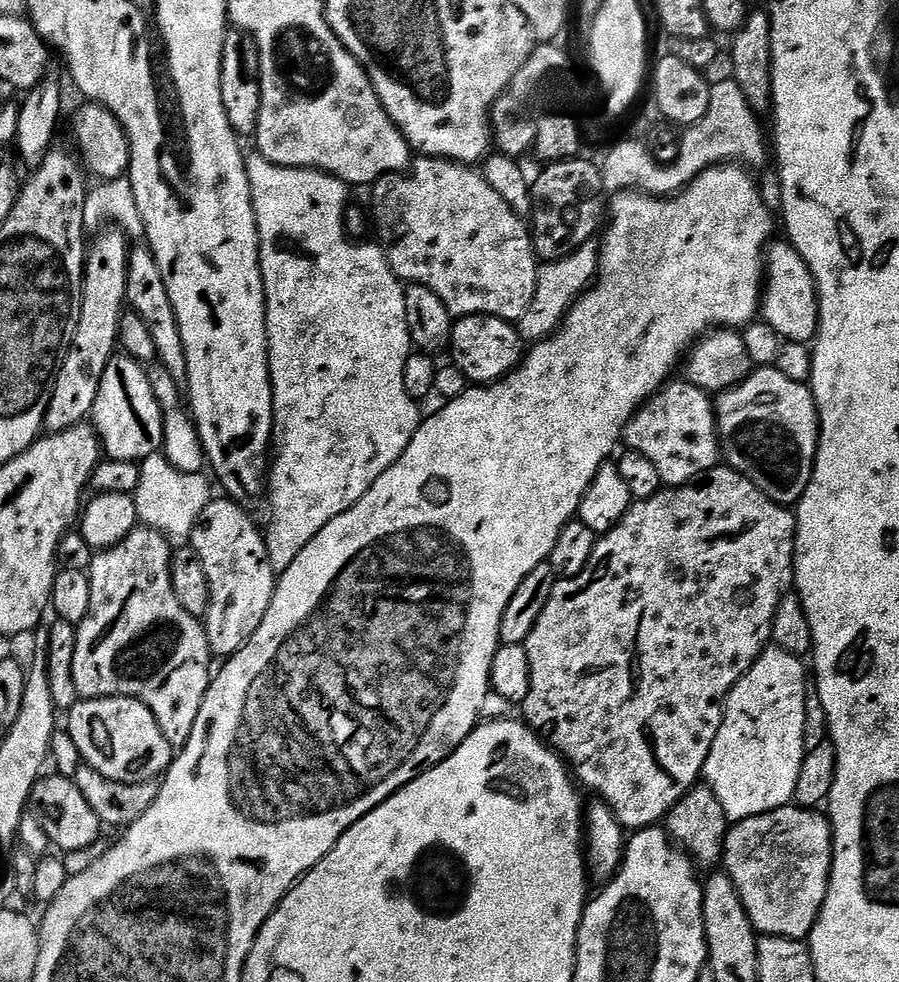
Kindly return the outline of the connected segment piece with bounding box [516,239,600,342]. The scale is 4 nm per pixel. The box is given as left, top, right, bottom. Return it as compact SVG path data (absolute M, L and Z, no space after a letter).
M595 239L578 246L578 250L566 254L566 258L547 261L536 273L534 302L530 302L530 309L516 322L521 339L535 342L551 336L564 320L564 315L572 308L573 302L591 288L599 271L600 249Z

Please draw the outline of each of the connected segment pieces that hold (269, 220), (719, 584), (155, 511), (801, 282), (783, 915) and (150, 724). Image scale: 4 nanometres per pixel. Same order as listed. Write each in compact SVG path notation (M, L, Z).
M253 154L253 156L251 156L251 155L249 155L249 156L248 156L248 157L247 157L247 160L246 160L246 163L247 163L247 165L248 165L248 181L249 181L249 182L250 182L250 194L251 194L251 195L252 195L252 201L253 201L253 202L254 202L254 214L255 214L255 215L256 215L256 225L257 225L257 226L258 226L258 234L259 234L259 235L260 235L260 269L261 269L261 270L262 270L262 278L263 278L263 279L264 279L264 293L265 293L265 294L266 294L266 326L267 326L267 327L268 327L268 369L269 369L269 370L270 370L270 374L271 374L271 375L272 375L272 443L271 443L271 445L270 445L270 448L271 448L271 451L272 451L272 452L273 452L273 453L274 453L274 459L273 459L273 460L272 460L272 461L271 461L271 464L270 464L270 467L269 467L269 469L268 469L268 471L267 471L267 473L266 473L266 501L267 501L267 500L268 500L268 516L269 516L269 520L268 520L268 528L267 528L267 524L266 524L266 531L265 531L265 532L264 532L264 541L265 541L265 542L266 542L266 546L267 546L267 547L268 547L268 561L269 561L269 562L270 562L270 566L271 566L271 567L272 567L272 569L274 569L274 571L276 571L276 572L277 572L277 574L279 574L279 573L281 573L281 572L284 572L284 571L285 571L285 570L287 570L287 569L288 569L288 566L289 566L289 565L290 565L290 564L292 564L292 563L293 563L293 562L294 562L294 558L298 558L298 554L302 554L302 550L306 550L306 546L307 546L307 545L308 545L308 544L309 544L309 543L310 543L310 542L311 542L311 541L312 541L312 539L314 539L314 538L315 538L315 536L316 536L316 535L317 535L317 534L318 534L318 530L322 530L322 526L326 526L326 525L327 525L327 524L328 524L328 523L330 523L330 521L332 521L332 520L333 520L333 519L334 519L334 518L338 518L338 514L346 514L346 510L350 510L350 506L354 506L354 505L355 505L355 504L357 504L357 502L358 502L358 501L359 501L359 500L360 500L360 499L361 499L361 498L363 498L363 497L364 497L364 489L365 489L365 487L366 487L366 484L365 484L365 481L363 481L363 482L362 482L362 481L360 481L360 479L362 479L362 478L363 478L363 476L364 476L364 468L363 468L363 466L362 466L362 465L360 465L360 459L362 459L362 458L363 458L363 456L372 456L372 460L373 460L373 462L374 462L374 463L376 463L376 464L380 464L380 463L381 463L381 464L380 464L380 465L383 465L383 467L384 467L384 468L389 468L389 467L390 467L390 466L394 466L394 462L398 462L398 458L402 458L402 454L403 454L403 453L404 453L404 451L405 451L405 450L406 450L406 446L410 446L410 442L411 442L411 441L412 441L412 439L413 439L413 438L414 438L414 434L415 434L415 433L416 433L416 431L418 431L418 429L420 429L420 425L421 425L421 423L422 423L422 415L421 415L421 416L420 416L420 407L421 407L421 405L420 405L420 404L419 404L419 403L417 403L417 401L415 401L415 400L413 400L413 399L412 399L412 396L411 396L411 395L410 395L410 394L406 394L406 382L405 382L405 381L404 381L404 371L405 371L405 370L406 370L406 362L407 362L407 361L408 361L408 358L409 358L409 356L411 356L411 355L413 355L413 352L414 352L414 345L413 345L413 342L412 342L412 339L411 339L411 338L410 338L410 330L409 330L409 329L408 329L408 323L407 323L407 322L406 322L406 298L405 298L405 297L404 297L404 289L405 289L405 285L404 285L404 284L403 284L403 283L402 283L402 282L401 282L401 281L400 281L400 280L399 280L399 279L398 279L398 278L397 278L397 277L396 277L396 276L395 276L395 275L394 275L394 273L393 273L393 272L392 272L392 271L391 271L391 270L390 270L390 266L389 266L389 265L388 265L388 257L387 257L387 256L385 256L385 254L384 254L384 249L383 249L383 248L381 248L381 247L380 247L380 245L379 245L379 243L376 243L376 242L372 242L372 244L360 244L360 243L364 243L364 242L357 242L357 241L356 241L356 240L355 240L355 239L352 239L352 238L350 238L350 237L349 237L349 234L348 234L348 230L347 230L347 228L345 228L345 227L344 227L344 214L345 214L345 212L347 212L347 211L348 211L348 209L349 209L349 207L350 207L350 201L348 201L348 192L350 192L350 188L349 188L349 185L347 185L347 184L345 184L345 183L344 183L344 181L343 181L343 180L339 180L339 179L338 179L338 178L337 178L337 177L336 177L336 176L332 176L332 175L330 175L330 174L329 174L329 173L328 173L328 172L317 172L317 171L316 171L316 169L314 169L314 168L287 168L287 167L286 167L286 166L278 166L278 165L277 165L277 164L275 164L275 163L274 163L274 162L270 162L270 161L269 161L269 160L268 160L268 159L267 159L267 158L266 158L266 157L265 157L265 156L262 156L262 155L259 155L259 154Z
M717 466L707 473L699 482L690 484L682 484L678 488L665 487L664 492L656 492L653 496L648 496L645 500L637 499L629 508L628 513L621 518L618 526L614 526L608 533L600 539L597 539L596 549L590 558L590 562L582 570L582 574L578 574L569 580L560 578L557 579L554 590L550 594L550 602L546 602L546 610L542 610L542 614L538 618L538 622L534 622L534 630L530 630L528 639L524 641L523 646L526 654L530 658L530 694L526 694L522 705L522 719L533 732L539 734L571 767L574 769L574 776L581 785L585 784L592 792L597 792L599 799L607 804L608 809L616 816L616 821L619 822L621 828L625 830L635 830L638 828L651 828L659 825L661 821L668 815L668 811L683 798L692 788L696 787L701 779L704 763L710 754L710 746L714 746L714 738L718 734L718 730L722 726L722 718L724 717L724 702L727 700L732 687L737 684L740 679L750 670L750 666L754 666L756 659L762 655L765 648L769 647L772 638L772 623L774 622L774 614L778 610L778 606L782 602L784 596L789 595L793 591L794 581L796 578L796 514L791 507L774 502L762 490L758 490L758 486L754 486L754 482L750 482L740 472L735 472L727 466Z
M159 452L141 461L138 486L132 497L135 500L138 522L143 527L174 538L174 535L185 535L196 524L201 511L212 499L213 492L205 473L186 474L163 456Z
M781 238L769 243L766 249L766 279L762 293L762 320L763 323L774 326L781 341L790 344L811 345L816 339L816 331L820 325L820 303L816 293L816 281L812 278L810 266L798 254L798 250L787 239Z
M789 806L735 821L729 827L724 843L722 868L734 882L742 898L742 906L746 906L746 914L757 933L807 941L826 902L828 883L832 877L832 854L832 823L827 815L820 810Z
M129 696L84 698L67 709L66 716L66 731L74 746L78 746L81 761L114 782L156 780L172 765L174 749L166 742L152 709L141 700L131 700Z

